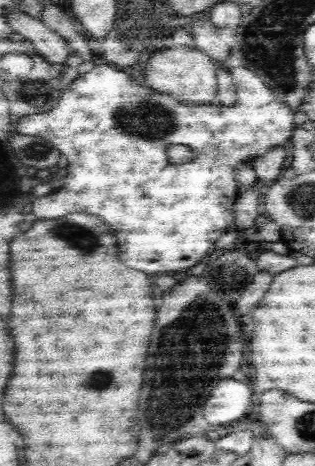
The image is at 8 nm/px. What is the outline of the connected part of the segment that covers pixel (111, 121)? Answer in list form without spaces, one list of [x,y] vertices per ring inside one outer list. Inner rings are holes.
[[[95,66],[90,72],[78,75],[78,78],[74,80],[74,84],[64,88],[66,92],[61,94],[58,104],[48,110],[48,112],[40,114],[29,114],[22,117],[17,123],[16,128],[20,134],[24,134],[30,137],[39,137],[40,140],[48,140],[54,144],[54,148],[58,148],[62,154],[62,166],[64,170],[68,172],[64,184],[56,191],[51,192],[43,197],[38,197],[38,200],[32,202],[32,208],[34,208],[34,216],[38,220],[54,220],[54,218],[62,218],[66,214],[72,212],[86,212],[86,214],[92,214],[92,216],[98,216],[102,218],[102,222],[114,232],[114,236],[118,238],[118,250],[120,250],[120,258],[122,262],[132,268],[132,270],[140,270],[140,272],[146,272],[146,274],[174,274],[174,272],[184,272],[196,266],[204,256],[208,256],[207,250],[219,240],[219,238],[227,232],[233,226],[234,222],[234,205],[238,198],[239,192],[235,183],[235,170],[240,163],[246,161],[252,162],[253,158],[258,154],[264,154],[268,150],[272,150],[275,146],[288,144],[293,130],[296,128],[294,124],[294,114],[291,108],[286,106],[283,102],[273,95],[273,91],[266,86],[265,82],[254,72],[247,70],[246,67],[240,66],[230,70],[232,75],[237,100],[234,102],[234,106],[228,106],[224,108],[219,106],[217,101],[212,104],[206,104],[206,106],[192,106],[191,104],[184,104],[179,102],[175,98],[168,96],[167,94],[158,94],[150,88],[144,88],[144,86],[138,86],[134,80],[136,78],[130,78],[128,74],[124,72],[118,72],[114,70],[112,66]],[[168,144],[184,144],[184,146],[190,146],[194,148],[193,152],[198,152],[198,158],[194,158],[194,162],[190,164],[182,164],[182,166],[172,166],[166,158],[166,146]]]

